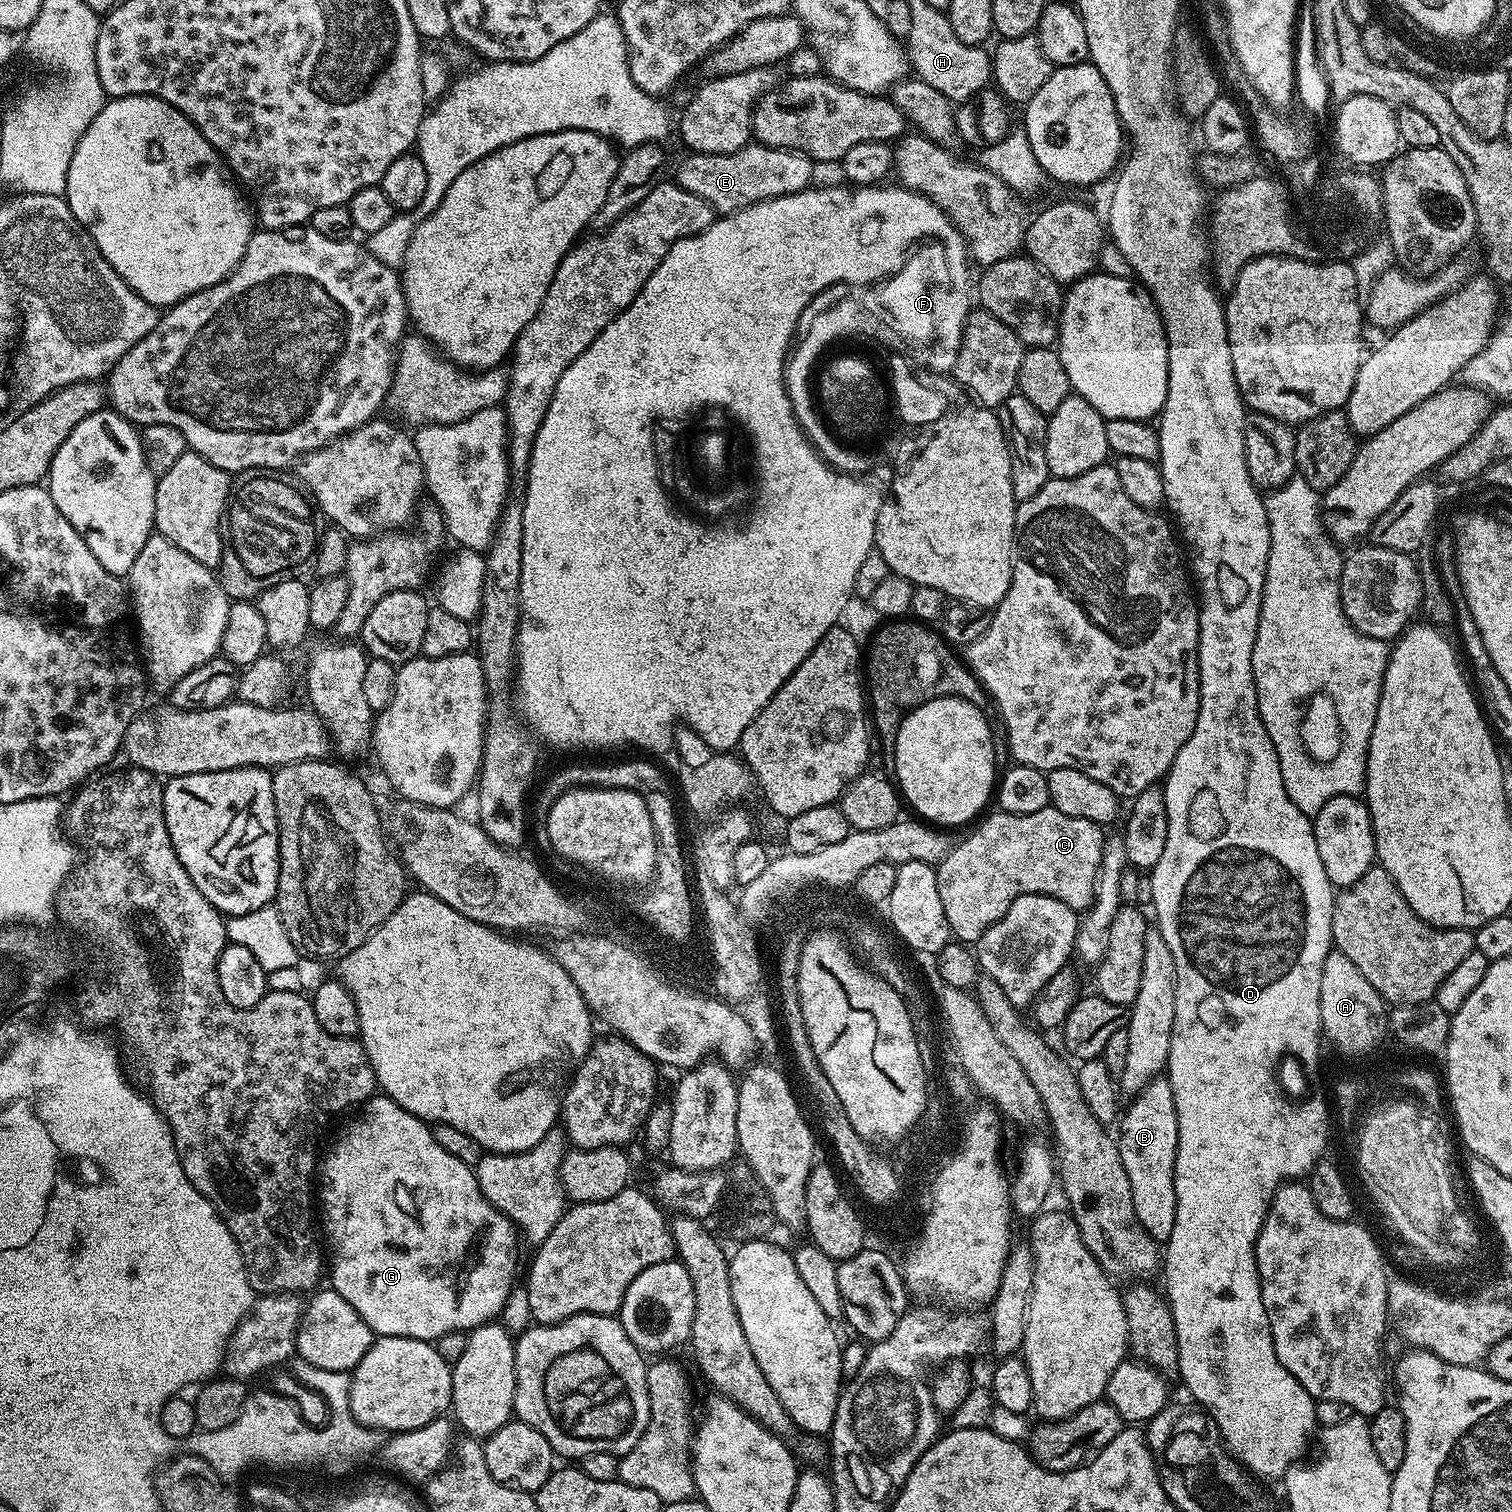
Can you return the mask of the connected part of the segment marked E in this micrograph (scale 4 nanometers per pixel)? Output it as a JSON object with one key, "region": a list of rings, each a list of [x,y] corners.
{"region":[[[750,142],[730,154],[692,152],[677,166],[674,180],[681,188],[690,190],[690,194],[698,194],[698,198],[710,202],[710,206],[716,209],[717,213],[727,214],[763,200],[803,192],[813,183],[813,163],[814,161],[803,152]]]}

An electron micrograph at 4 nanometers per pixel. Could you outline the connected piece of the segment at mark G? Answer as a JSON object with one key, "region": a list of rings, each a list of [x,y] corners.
{"region":[[[383,1094],[373,1095],[372,1099],[367,1100],[362,1106],[364,1112],[360,1116],[360,1120],[356,1120],[340,1137],[336,1140],[336,1145],[328,1152],[328,1157],[323,1157],[322,1163],[318,1168],[318,1204],[324,1207],[324,1232],[328,1235],[328,1244],[332,1247],[332,1280],[330,1287],[338,1294],[342,1294],[342,1298],[346,1298],[346,1302],[350,1302],[350,1306],[354,1306],[354,1310],[358,1310],[358,1314],[362,1314],[362,1318],[366,1322],[366,1326],[372,1328],[373,1333],[377,1337],[381,1336],[405,1336],[406,1338],[414,1338],[415,1340],[427,1340],[434,1342],[442,1334],[450,1334],[451,1332],[469,1333],[473,1328],[478,1328],[482,1324],[489,1323],[493,1318],[499,1317],[500,1312],[504,1309],[504,1303],[508,1297],[508,1289],[513,1283],[512,1280],[512,1256],[508,1251],[512,1248],[512,1232],[514,1236],[514,1226],[511,1221],[505,1219],[496,1208],[492,1207],[488,1199],[482,1194],[482,1190],[476,1181],[476,1173],[466,1162],[458,1162],[458,1158],[452,1157],[447,1150],[442,1150],[442,1146],[438,1146],[438,1142],[434,1142],[434,1134],[431,1127],[425,1121],[420,1120],[414,1114],[410,1114],[402,1106],[398,1106],[398,1102],[394,1102],[388,1096]]]}

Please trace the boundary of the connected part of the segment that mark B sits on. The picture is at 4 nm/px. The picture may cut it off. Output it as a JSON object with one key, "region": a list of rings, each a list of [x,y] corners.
{"region":[[[1155,1078],[1131,1097],[1132,1105],[1125,1107],[1119,1121],[1118,1143],[1122,1154],[1122,1166],[1126,1166],[1126,1174],[1130,1178],[1130,1190],[1134,1194],[1134,1214],[1138,1214],[1138,1222],[1158,1242],[1167,1242],[1170,1230],[1174,1230],[1174,1214],[1176,1213],[1176,1195],[1174,1194],[1174,1162],[1178,1150],[1178,1118],[1174,1106],[1174,1094],[1167,1079]]]}

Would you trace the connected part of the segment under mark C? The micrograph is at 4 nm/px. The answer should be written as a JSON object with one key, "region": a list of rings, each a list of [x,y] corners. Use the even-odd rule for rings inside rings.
{"region":[[[1051,806],[1034,814],[996,810],[993,816],[987,816],[971,829],[973,832],[961,844],[952,844],[947,849],[936,868],[942,910],[946,910],[946,922],[952,936],[959,943],[975,946],[982,934],[986,934],[986,930],[990,930],[990,926],[998,922],[998,918],[1002,918],[1006,910],[1010,910],[1019,896],[1026,894],[1058,898],[1071,908],[1087,909],[1092,903],[1096,875],[1100,872],[1100,861],[1103,859],[1103,847],[1106,843],[1105,829],[1101,825],[1086,818],[1070,818],[1070,814],[1062,814],[1062,810]]]}

